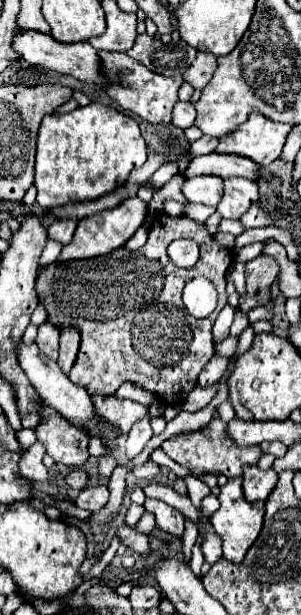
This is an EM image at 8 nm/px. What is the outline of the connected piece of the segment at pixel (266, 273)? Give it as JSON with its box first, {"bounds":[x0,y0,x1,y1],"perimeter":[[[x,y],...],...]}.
{"bounds":[239,254,279,314],"perimeter":[[[265,254],[247,262],[247,268],[245,268],[247,294],[239,302],[239,308],[243,310],[243,314],[247,314],[247,310],[253,306],[269,302],[271,284],[275,282],[277,272],[279,272],[279,266],[277,266],[275,258],[269,258]]]}

